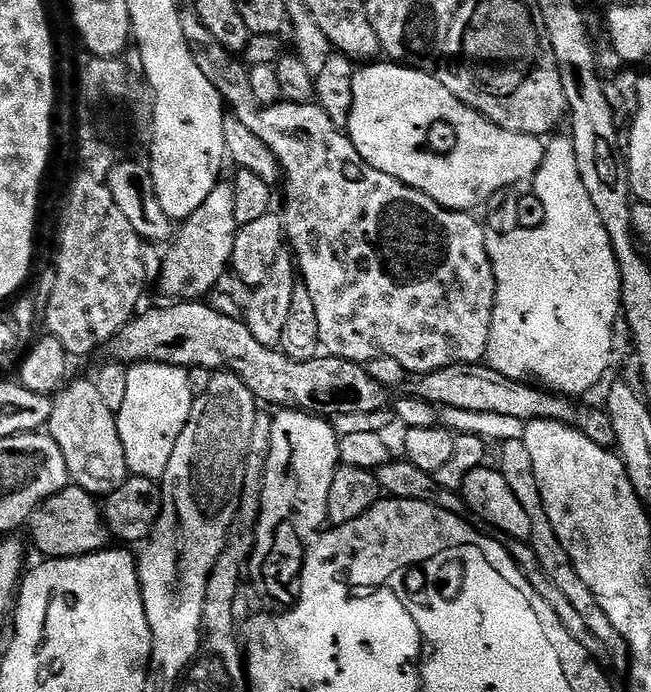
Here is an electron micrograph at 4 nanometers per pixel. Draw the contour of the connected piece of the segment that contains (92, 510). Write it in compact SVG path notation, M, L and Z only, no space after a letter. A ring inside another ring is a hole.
M75 486L64 488L41 504L32 513L26 525L26 532L32 535L32 544L41 552L41 557L65 560L71 556L91 556L109 547L110 533L104 522L104 514L97 497Z

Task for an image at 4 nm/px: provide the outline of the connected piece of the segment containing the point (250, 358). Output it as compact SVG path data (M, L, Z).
M198 300L172 302L169 308L152 308L149 312L141 311L132 317L123 330L114 339L108 341L106 352L113 361L125 366L133 364L169 364L175 368L189 370L204 367L211 370L227 370L242 378L246 386L256 395L257 401L268 404L280 404L284 408L295 408L309 412L312 416L331 418L338 414L370 414L387 409L389 389L383 388L374 378L370 378L367 367L352 360L343 360L337 356L321 354L312 360L291 360L276 348L267 348L250 334L243 319L227 316L212 307L211 303Z

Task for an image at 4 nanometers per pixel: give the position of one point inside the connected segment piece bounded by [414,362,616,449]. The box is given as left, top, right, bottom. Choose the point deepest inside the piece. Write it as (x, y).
(477, 387)

